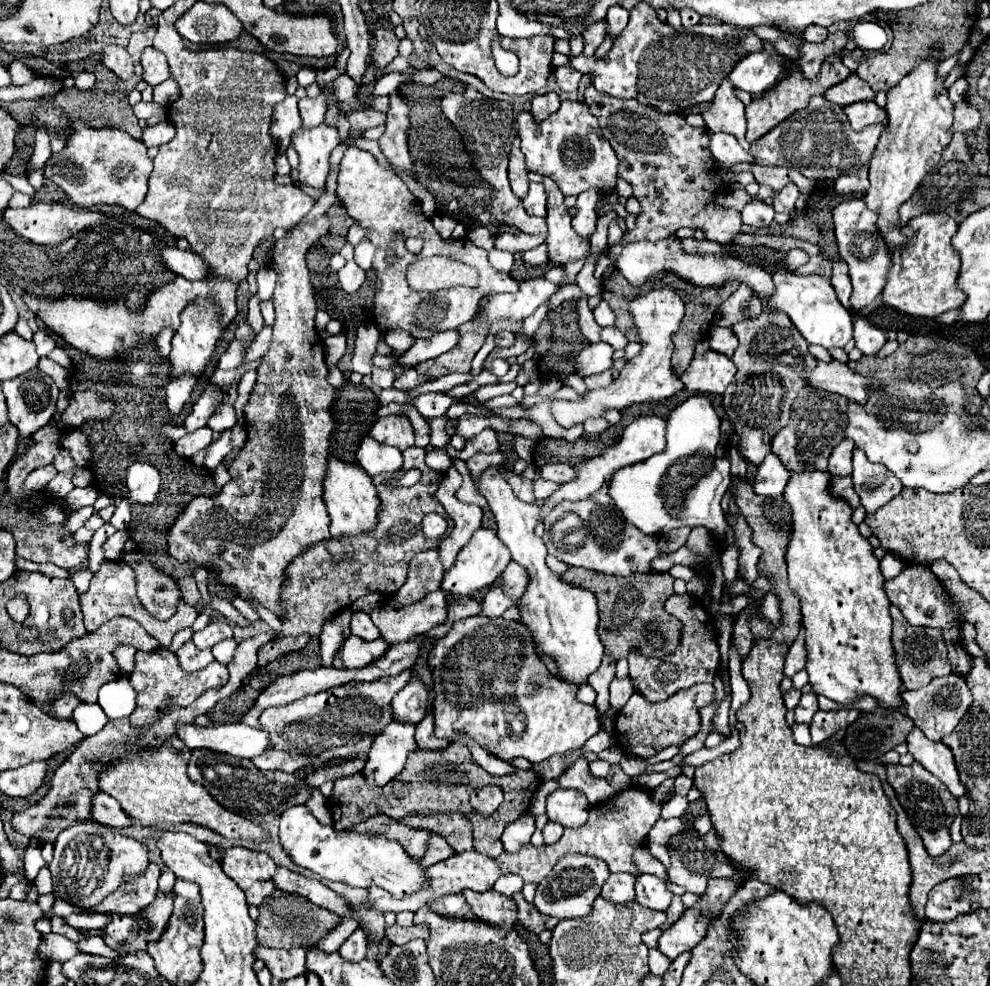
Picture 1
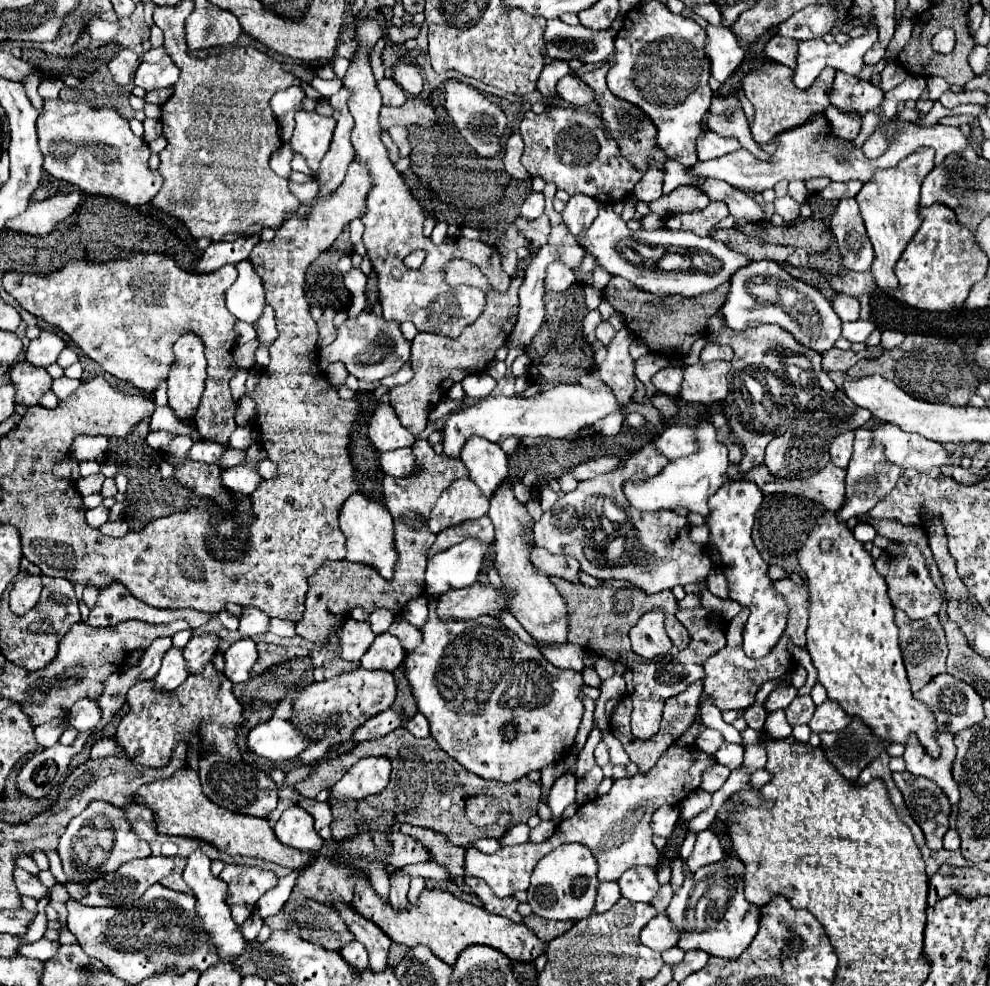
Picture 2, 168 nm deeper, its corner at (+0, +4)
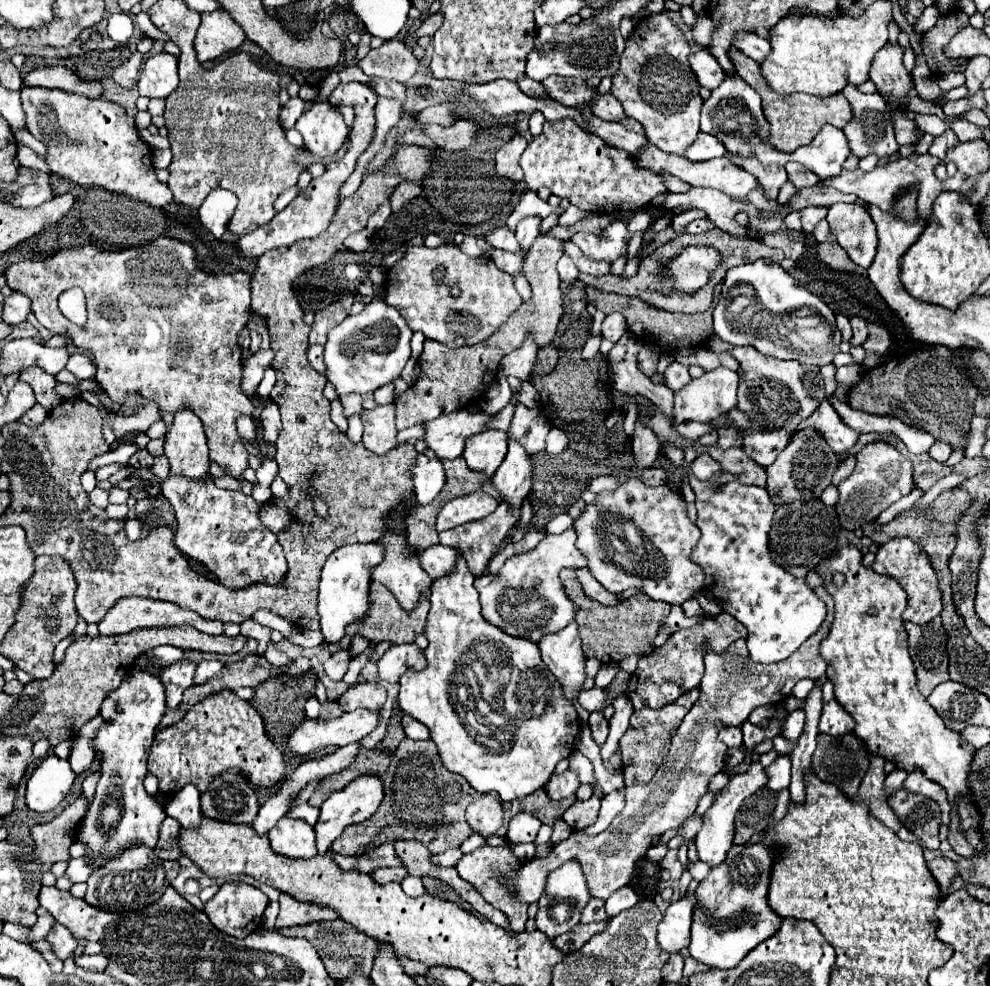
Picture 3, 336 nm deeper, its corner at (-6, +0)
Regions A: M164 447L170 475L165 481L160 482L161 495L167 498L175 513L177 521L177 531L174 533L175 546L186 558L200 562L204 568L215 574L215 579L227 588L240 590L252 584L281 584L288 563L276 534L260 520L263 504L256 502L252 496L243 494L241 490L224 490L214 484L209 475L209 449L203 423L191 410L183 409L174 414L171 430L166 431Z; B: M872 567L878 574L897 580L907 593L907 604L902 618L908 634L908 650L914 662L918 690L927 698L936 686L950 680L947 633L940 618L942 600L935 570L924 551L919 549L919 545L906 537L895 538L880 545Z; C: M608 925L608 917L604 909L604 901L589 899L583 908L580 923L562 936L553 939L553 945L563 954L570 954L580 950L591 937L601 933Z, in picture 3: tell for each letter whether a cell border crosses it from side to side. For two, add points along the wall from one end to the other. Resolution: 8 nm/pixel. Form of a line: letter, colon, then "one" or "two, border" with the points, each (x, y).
A: two, border (170, 475), (179, 475), (193, 479), (209, 477)
B: two, border (939, 615), (923, 624), (913, 623), (908, 620), (904, 621)
C: two, border (607, 921), (593, 922), (579, 923)

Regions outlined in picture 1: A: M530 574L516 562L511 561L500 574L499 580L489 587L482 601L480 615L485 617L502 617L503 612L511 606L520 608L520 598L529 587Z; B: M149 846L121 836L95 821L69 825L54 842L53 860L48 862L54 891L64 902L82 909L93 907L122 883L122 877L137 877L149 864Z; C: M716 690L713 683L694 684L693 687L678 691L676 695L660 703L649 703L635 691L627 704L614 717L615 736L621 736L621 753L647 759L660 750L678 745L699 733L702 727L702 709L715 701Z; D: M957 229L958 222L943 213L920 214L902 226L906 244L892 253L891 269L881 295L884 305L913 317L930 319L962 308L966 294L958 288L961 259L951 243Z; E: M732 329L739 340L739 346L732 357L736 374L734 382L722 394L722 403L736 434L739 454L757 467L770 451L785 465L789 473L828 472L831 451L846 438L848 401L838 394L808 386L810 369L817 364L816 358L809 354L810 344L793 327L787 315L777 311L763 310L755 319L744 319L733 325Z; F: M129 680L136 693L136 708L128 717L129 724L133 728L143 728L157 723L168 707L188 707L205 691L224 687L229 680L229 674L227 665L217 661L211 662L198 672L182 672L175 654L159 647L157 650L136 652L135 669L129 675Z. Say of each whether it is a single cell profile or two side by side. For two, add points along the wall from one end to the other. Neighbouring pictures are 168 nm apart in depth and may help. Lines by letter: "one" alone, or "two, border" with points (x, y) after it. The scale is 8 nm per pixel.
A: two, border (498, 581), (505, 592), (511, 597), (519, 599)
B: one
C: one
D: one
E: two, border (807, 384), (794, 397), (788, 422), (772, 438), (769, 445), (770, 450)
F: one

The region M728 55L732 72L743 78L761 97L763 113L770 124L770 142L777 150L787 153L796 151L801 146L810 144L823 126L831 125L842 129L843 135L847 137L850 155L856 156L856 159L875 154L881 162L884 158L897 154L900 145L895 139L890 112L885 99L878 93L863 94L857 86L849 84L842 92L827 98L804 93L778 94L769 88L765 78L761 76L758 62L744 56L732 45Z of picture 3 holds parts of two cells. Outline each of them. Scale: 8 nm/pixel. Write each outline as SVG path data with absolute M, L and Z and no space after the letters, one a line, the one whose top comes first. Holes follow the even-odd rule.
M730 46L728 51L729 60L733 73L737 73L744 82L755 89L762 100L762 109L768 124L770 124L770 142L777 150L793 152L801 146L810 144L815 135L823 129L823 126L831 125L835 128L845 128L853 117L853 111L847 98L842 92L827 98L817 98L810 94L796 93L790 95L778 94L769 88L765 78L761 76L758 62L744 56L740 50Z
M851 84L845 86L842 93L853 111L853 117L849 124L842 128L843 135L847 137L850 155L856 156L856 159L862 159L870 154L875 154L881 162L884 158L897 154L900 145L895 139L894 128L885 99L878 93L863 94L857 86Z

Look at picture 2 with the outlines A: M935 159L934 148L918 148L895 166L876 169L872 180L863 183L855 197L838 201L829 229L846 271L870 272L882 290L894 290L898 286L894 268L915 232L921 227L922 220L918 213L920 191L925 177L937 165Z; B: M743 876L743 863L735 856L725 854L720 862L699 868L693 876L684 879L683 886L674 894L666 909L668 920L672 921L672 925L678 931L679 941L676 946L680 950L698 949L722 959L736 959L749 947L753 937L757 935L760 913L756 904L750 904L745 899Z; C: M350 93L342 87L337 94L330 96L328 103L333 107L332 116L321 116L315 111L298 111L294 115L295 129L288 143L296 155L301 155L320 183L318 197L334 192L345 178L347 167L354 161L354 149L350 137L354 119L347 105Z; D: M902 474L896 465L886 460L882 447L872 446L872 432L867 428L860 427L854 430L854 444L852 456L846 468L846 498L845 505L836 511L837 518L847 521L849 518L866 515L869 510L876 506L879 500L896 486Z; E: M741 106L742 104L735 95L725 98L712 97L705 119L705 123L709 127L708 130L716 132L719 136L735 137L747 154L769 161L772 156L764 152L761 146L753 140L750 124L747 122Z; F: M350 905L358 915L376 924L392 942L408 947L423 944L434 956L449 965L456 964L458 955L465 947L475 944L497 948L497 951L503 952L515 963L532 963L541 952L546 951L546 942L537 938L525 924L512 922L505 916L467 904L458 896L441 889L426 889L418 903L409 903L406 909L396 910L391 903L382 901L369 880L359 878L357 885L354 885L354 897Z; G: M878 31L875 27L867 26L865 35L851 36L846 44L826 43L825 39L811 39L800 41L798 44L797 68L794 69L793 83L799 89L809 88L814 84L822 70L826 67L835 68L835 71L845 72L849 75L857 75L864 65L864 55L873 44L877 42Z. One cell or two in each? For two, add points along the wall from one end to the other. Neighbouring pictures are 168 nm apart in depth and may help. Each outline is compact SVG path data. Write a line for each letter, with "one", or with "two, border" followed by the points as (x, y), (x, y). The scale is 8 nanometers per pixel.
A: two, border (854, 197), (874, 252), (874, 260), (870, 265), (870, 271)
B: one
C: two, border (332, 116), (335, 126), (328, 150), (320, 159), (316, 176)
D: one
E: two, border (741, 108), (730, 108), (725, 113), (708, 113)
F: one
G: one

